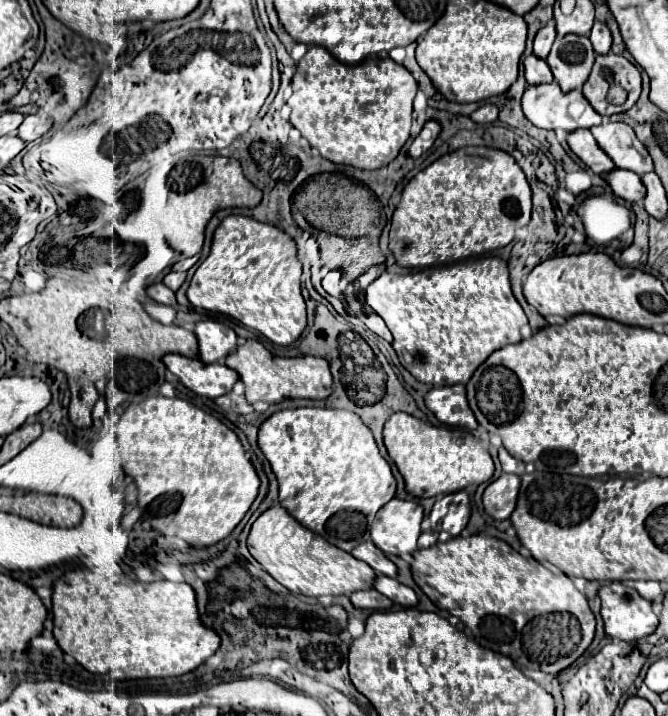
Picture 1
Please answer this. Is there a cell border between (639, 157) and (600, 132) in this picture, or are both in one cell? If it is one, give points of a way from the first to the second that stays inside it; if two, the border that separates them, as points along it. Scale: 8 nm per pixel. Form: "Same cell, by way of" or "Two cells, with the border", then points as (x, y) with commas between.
Same cell, by way of (617, 151)

